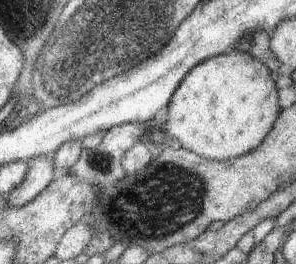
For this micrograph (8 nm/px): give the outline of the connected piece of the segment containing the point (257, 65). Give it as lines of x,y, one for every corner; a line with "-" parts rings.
234,48
195,64
174,89
167,104
167,114
166,123
157,130
159,138
192,150
206,160
228,160
254,150
263,141
274,126
280,107
268,68
248,52
238,52

